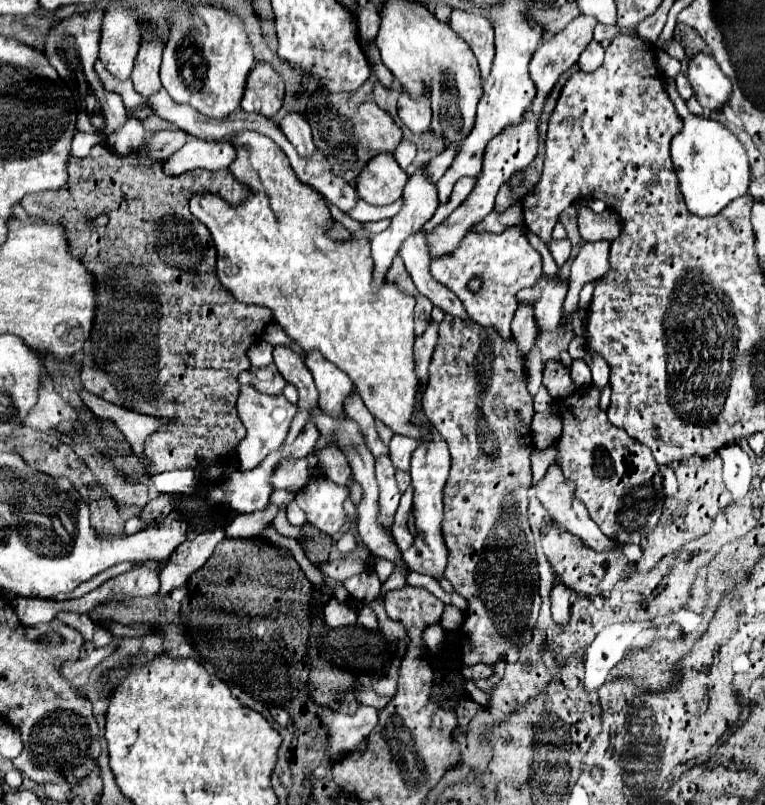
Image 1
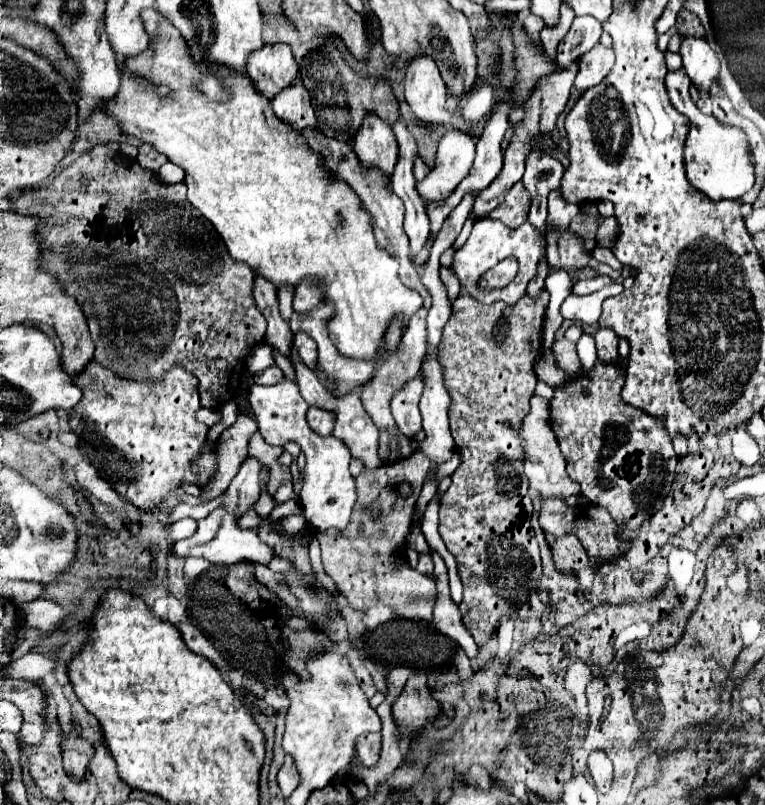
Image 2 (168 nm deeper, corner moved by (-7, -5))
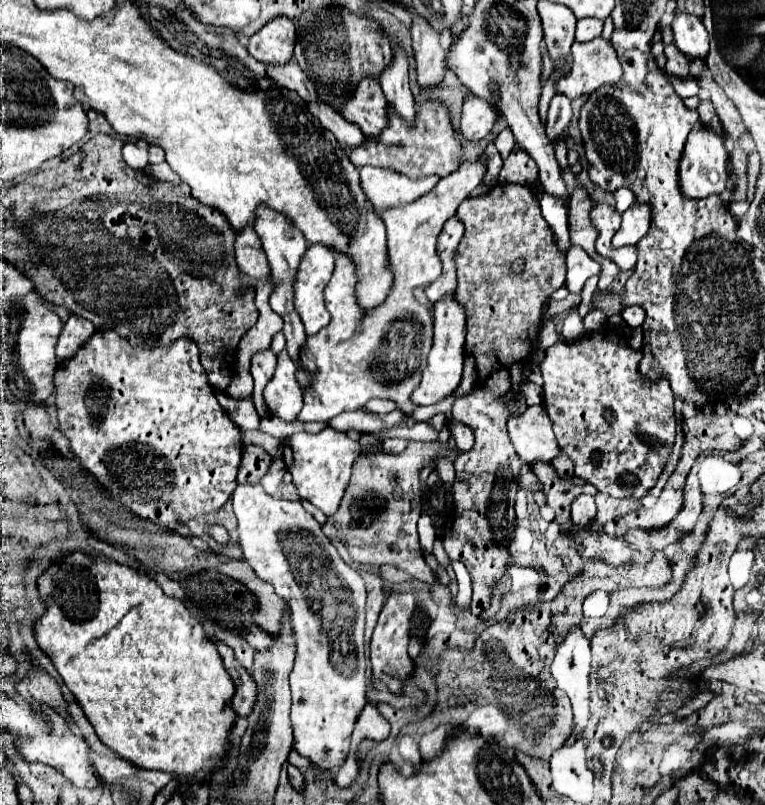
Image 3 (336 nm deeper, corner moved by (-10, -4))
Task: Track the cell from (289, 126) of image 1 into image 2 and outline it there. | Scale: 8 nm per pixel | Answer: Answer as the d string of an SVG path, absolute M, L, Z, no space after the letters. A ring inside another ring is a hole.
M300 81L288 85L278 95L274 95L272 107L280 119L292 123L296 129L316 127L314 107L310 103L310 93Z

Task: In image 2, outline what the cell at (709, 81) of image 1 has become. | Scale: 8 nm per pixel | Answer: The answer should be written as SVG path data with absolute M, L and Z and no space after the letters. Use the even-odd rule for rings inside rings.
M682 37L680 43L682 67L698 89L710 91L710 87L718 81L720 61L716 53L710 49L704 37Z

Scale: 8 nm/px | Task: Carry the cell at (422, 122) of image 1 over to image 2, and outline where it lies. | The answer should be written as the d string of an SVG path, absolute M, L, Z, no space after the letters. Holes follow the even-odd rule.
M416 55L406 67L406 101L424 123L448 123L446 83L430 55Z

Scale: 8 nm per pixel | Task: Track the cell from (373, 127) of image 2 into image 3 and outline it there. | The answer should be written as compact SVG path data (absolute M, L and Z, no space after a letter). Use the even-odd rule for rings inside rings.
M363 78L355 96L345 104L343 116L359 126L367 138L379 138L387 126L387 100L375 78Z

